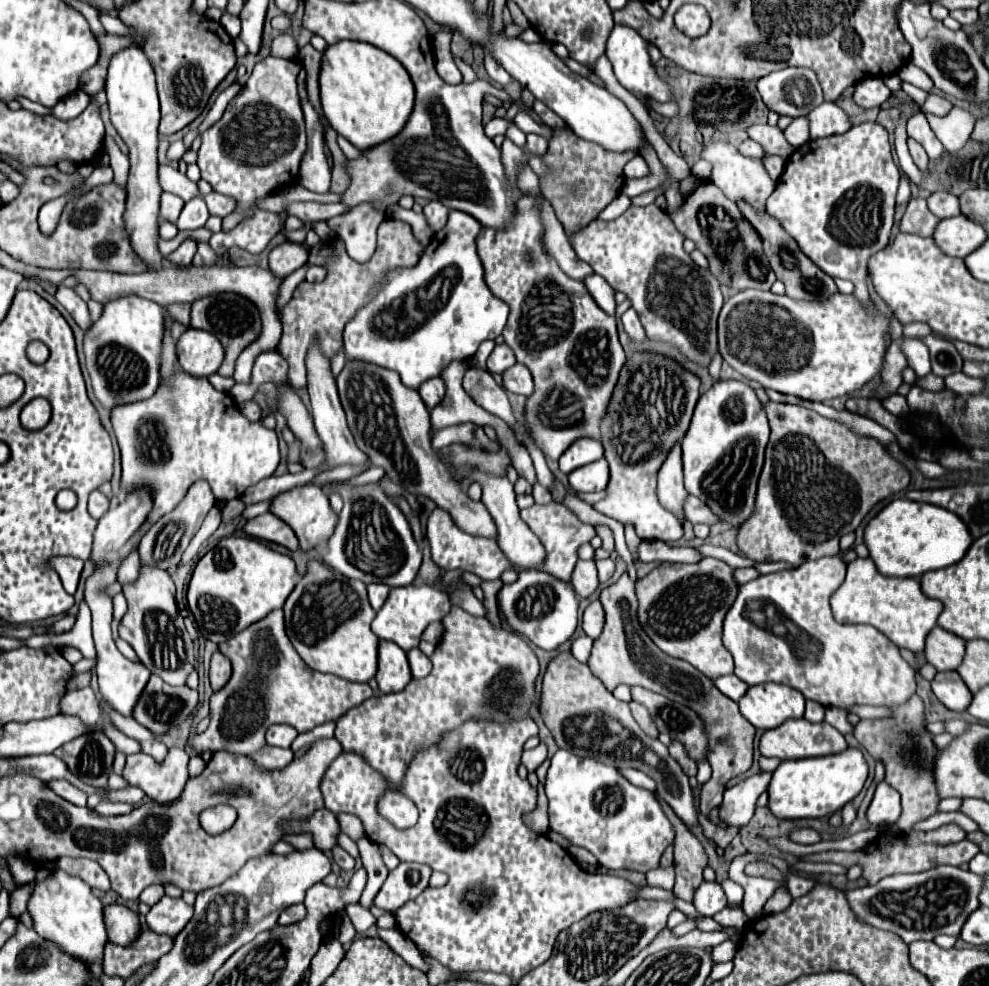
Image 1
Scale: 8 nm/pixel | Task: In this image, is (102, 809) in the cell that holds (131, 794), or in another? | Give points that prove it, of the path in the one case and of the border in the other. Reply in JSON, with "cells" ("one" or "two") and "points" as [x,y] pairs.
{"cells":"two","points":[[104,798],[112,803],[128,803],[131,805],[137,805]]}

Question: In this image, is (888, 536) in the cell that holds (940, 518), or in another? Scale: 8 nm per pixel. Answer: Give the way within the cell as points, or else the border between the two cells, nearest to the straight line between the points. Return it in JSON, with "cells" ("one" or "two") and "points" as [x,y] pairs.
{"cells":"one","points":[[927,513]]}

